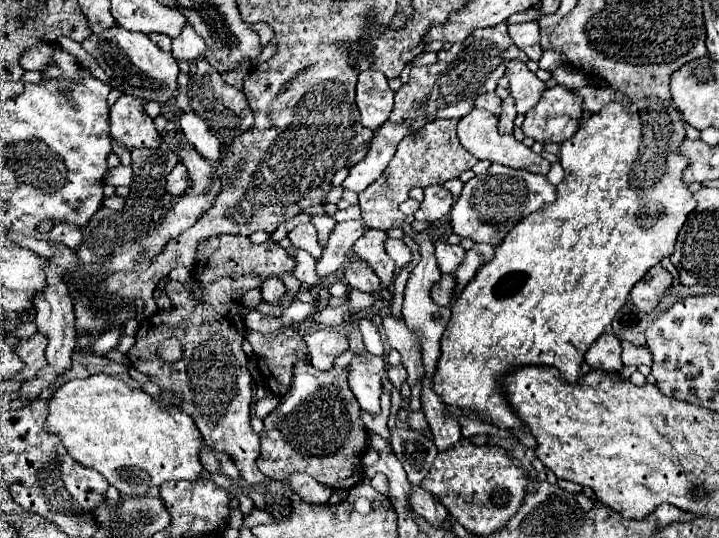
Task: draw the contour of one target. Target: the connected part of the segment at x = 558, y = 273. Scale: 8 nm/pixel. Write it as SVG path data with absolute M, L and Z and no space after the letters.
M655 96L643 98L639 102L629 102L625 106L621 102L609 102L601 112L597 112L589 120L581 122L579 130L575 132L575 138L569 138L567 142L561 144L559 162L565 170L565 180L557 186L557 200L547 204L545 208L537 210L535 214L529 214L527 218L523 218L523 222L519 222L507 234L505 242L495 248L495 258L491 262L487 262L487 266L483 266L483 270L479 270L479 274L475 274L475 278L467 284L467 290L463 290L463 294L455 296L455 302L451 306L453 316L451 316L447 330L443 332L443 338L441 338L441 352L443 354L439 358L439 366L437 366L435 380L433 380L433 390L443 398L443 402L447 406L473 410L479 414L479 418L483 418L483 420L499 426L499 428L505 428L505 430L521 428L523 422L513 414L503 392L499 390L501 376L507 374L507 370L513 370L513 368L519 368L525 364L533 364L533 366L545 364L545 366L555 366L567 382L575 384L579 380L579 372L581 372L585 352L603 334L603 330L613 322L615 314L625 304L631 288L647 274L649 268L653 268L665 256L669 256L673 252L677 234L679 234L681 226L685 224L689 212L695 208L693 192L683 182L683 170L689 166L689 162L687 162L687 158L683 158L679 154L679 146L683 144L685 136L625 136L625 122L683 122L683 118L671 102L663 102L661 98L655 98Z

